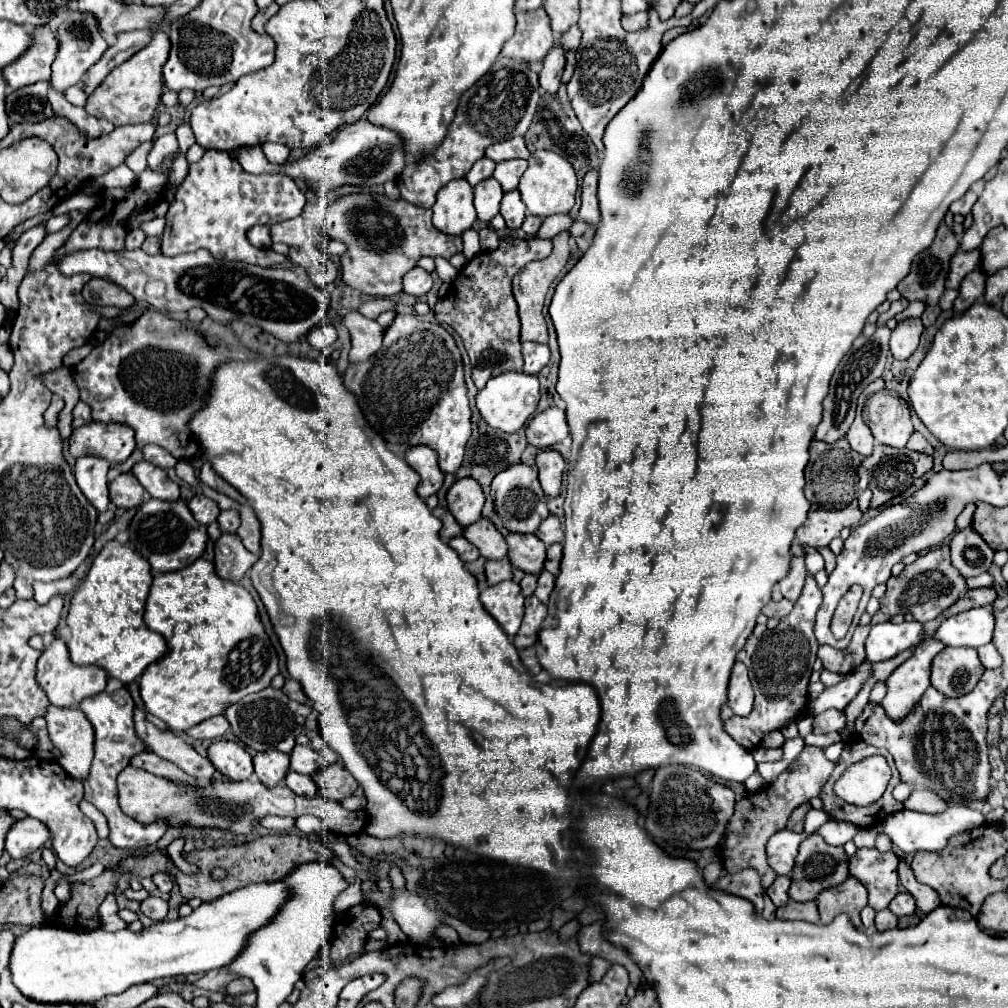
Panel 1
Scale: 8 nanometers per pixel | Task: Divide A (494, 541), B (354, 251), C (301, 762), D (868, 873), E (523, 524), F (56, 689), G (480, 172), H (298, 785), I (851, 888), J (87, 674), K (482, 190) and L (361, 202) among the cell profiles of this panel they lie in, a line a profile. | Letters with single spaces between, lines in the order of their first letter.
A
B L
C
D
E
F J
G
H
I
K

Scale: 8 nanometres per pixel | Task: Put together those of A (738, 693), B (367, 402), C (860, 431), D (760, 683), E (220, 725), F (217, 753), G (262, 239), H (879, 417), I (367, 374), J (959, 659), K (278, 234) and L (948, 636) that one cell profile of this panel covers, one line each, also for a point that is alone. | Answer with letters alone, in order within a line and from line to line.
A
B I
C
D
E
F
G
H
J
K
L

